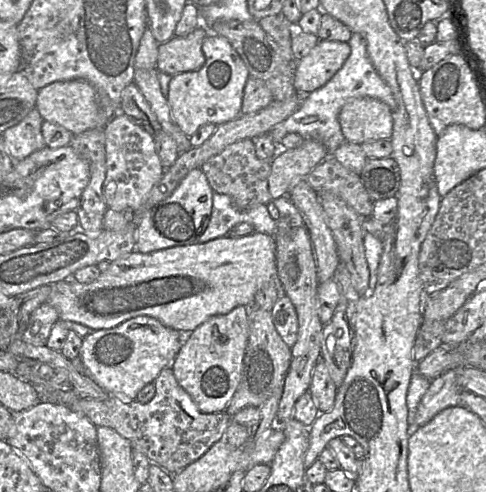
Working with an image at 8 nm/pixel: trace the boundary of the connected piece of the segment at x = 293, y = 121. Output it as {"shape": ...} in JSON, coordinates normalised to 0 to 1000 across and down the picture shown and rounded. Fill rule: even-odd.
{"shape":[[[724,67],[718,91],[722,106],[702,140],[669,173],[626,193],[615,220],[553,268],[572,297],[591,272],[613,270],[660,289],[673,303],[675,317],[685,317],[689,305],[712,287],[698,248],[698,230],[718,203],[761,197],[796,211],[807,224],[815,220],[802,177],[776,148],[757,114],[749,75],[739,67]]]}

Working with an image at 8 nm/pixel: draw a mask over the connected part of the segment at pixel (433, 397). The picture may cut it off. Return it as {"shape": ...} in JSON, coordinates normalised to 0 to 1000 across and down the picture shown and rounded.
{"shape":[[[926,750],[887,772],[881,793],[860,821],[854,862],[840,868],[842,886],[916,829],[947,823],[947,791],[936,750]]]}

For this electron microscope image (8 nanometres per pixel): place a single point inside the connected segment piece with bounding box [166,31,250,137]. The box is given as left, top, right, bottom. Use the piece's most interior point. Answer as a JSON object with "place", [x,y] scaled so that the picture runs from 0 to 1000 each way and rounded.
{"place":[438,191]}

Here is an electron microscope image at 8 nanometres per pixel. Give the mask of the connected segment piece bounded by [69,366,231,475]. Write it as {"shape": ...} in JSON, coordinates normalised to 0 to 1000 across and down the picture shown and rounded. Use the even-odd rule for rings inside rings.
{"shape":[[[350,744],[329,754],[317,783],[319,803],[302,819],[224,803],[216,813],[163,809],[142,827],[156,839],[173,841],[200,868],[235,872],[265,894],[272,913],[294,921],[309,939],[358,965],[409,933],[455,892],[475,858],[475,846],[463,835],[414,837],[391,803],[366,780]]]}

